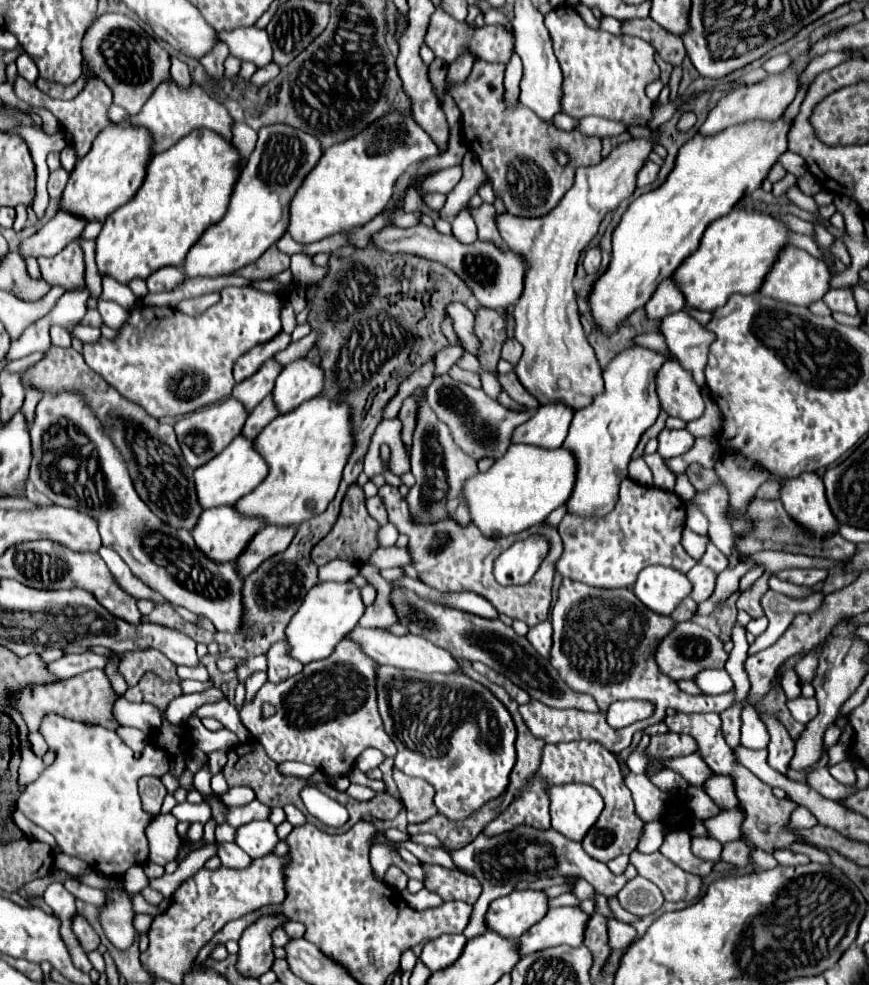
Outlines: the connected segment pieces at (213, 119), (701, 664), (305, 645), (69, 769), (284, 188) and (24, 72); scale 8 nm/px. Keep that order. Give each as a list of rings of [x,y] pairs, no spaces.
[[[168,78],[168,80],[160,82],[156,86],[156,92],[148,98],[144,108],[140,110],[140,114],[130,118],[130,122],[132,124],[140,124],[140,126],[148,126],[148,130],[154,136],[154,152],[168,150],[186,134],[190,134],[194,128],[210,128],[210,130],[222,134],[228,140],[232,138],[232,132],[230,132],[232,118],[230,118],[228,110],[222,104],[218,104],[196,82],[192,82],[188,88],[180,88],[174,82],[174,78]]]
[[[682,622],[676,626],[668,638],[664,638],[656,652],[656,662],[664,674],[668,674],[674,680],[694,680],[698,672],[706,668],[724,668],[728,660],[728,652],[724,650],[724,644],[718,636],[714,636],[710,630],[698,626],[696,622]]]
[[[320,582],[304,598],[300,610],[286,628],[286,640],[290,644],[290,656],[302,664],[324,660],[332,654],[336,644],[358,624],[364,616],[366,604],[362,602],[360,588],[354,582]]]
[[[56,714],[42,720],[40,734],[56,750],[56,762],[22,792],[18,798],[20,812],[48,830],[64,854],[88,862],[108,878],[120,878],[130,866],[148,862],[146,826],[154,816],[142,810],[138,780],[146,774],[166,774],[170,768],[168,753],[148,744],[136,760],[114,730],[62,720]]]
[[[286,124],[262,126],[258,130],[256,148],[234,186],[226,216],[212,224],[190,248],[184,260],[186,276],[232,274],[252,260],[258,260],[272,244],[276,244],[288,230],[290,202],[304,178],[318,164],[320,156],[322,146],[316,136]]]
[[[20,54],[20,56],[16,58],[16,64],[18,64],[18,74],[24,76],[28,82],[34,84],[36,78],[38,78],[38,68],[36,68],[34,60],[32,60],[28,54]]]

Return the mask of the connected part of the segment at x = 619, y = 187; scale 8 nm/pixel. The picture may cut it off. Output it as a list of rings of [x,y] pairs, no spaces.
[[[652,132],[650,138],[632,138],[618,144],[596,166],[576,168],[574,186],[548,216],[520,218],[508,212],[496,216],[506,246],[526,262],[524,292],[514,304],[514,336],[524,346],[516,374],[540,402],[564,402],[578,410],[588,406],[592,398],[602,392],[602,368],[584,336],[572,280],[578,258],[598,234],[604,214],[616,210],[624,198],[634,194],[636,174],[656,144],[658,132]]]

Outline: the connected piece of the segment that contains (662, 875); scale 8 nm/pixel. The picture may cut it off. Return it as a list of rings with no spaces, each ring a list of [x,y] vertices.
[[[632,852],[630,862],[636,866],[638,874],[650,882],[654,882],[666,900],[694,900],[700,892],[700,876],[686,874],[660,852],[654,854],[640,854]]]

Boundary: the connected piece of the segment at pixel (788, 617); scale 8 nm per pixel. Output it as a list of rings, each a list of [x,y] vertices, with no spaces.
[[[768,590],[762,596],[761,604],[770,624],[768,624],[768,630],[750,644],[748,652],[760,652],[762,648],[772,646],[786,632],[786,628],[792,624],[796,614],[814,612],[814,608],[820,608],[820,600],[822,600],[822,594],[818,592],[804,598],[790,598],[786,594]]]

